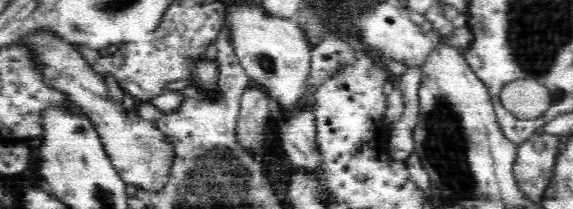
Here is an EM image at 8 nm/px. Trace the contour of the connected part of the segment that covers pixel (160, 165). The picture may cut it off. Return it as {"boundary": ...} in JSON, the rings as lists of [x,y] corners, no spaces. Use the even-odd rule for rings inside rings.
{"boundary":[[[53,30],[28,32],[16,44],[21,49],[27,49],[31,63],[35,71],[42,75],[44,84],[63,93],[75,109],[79,109],[79,113],[83,113],[96,127],[106,155],[126,185],[157,192],[168,183],[175,158],[172,142],[157,128],[155,122],[136,117],[136,113],[128,113],[106,99],[104,79],[88,64],[77,46]]]}

